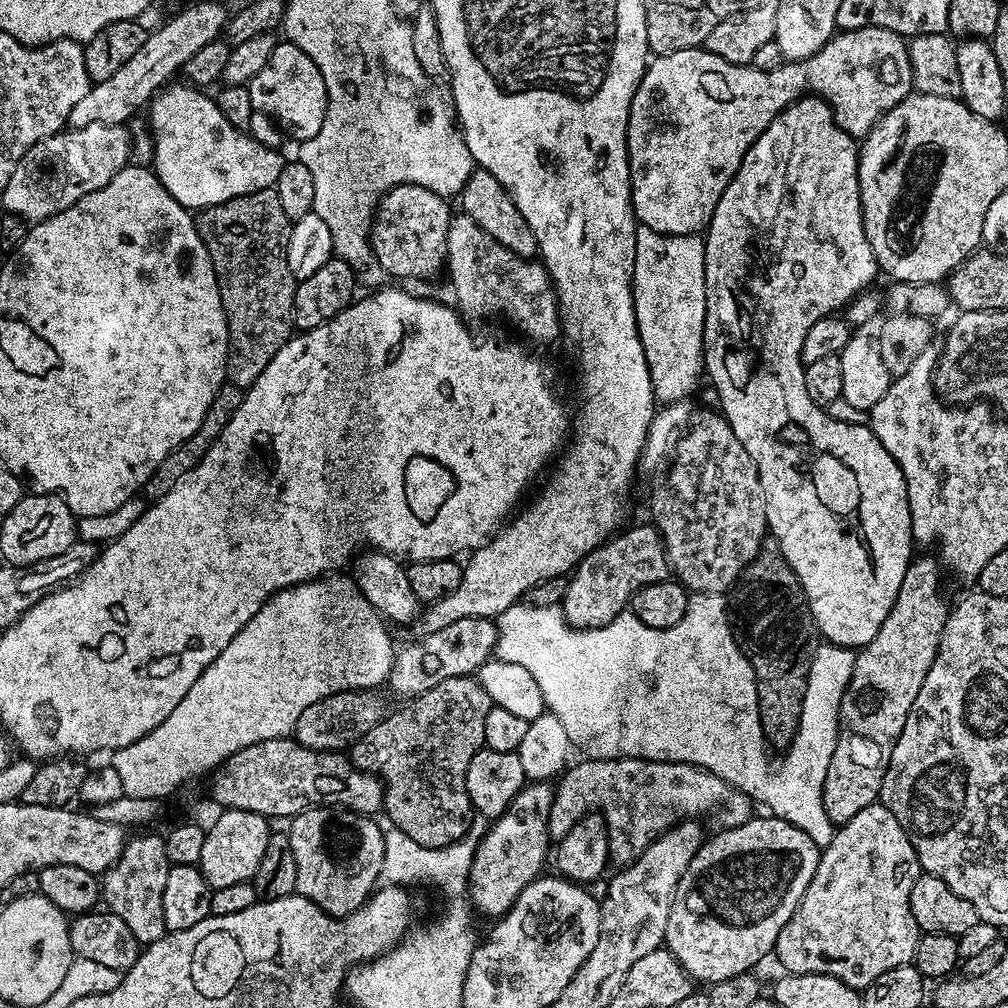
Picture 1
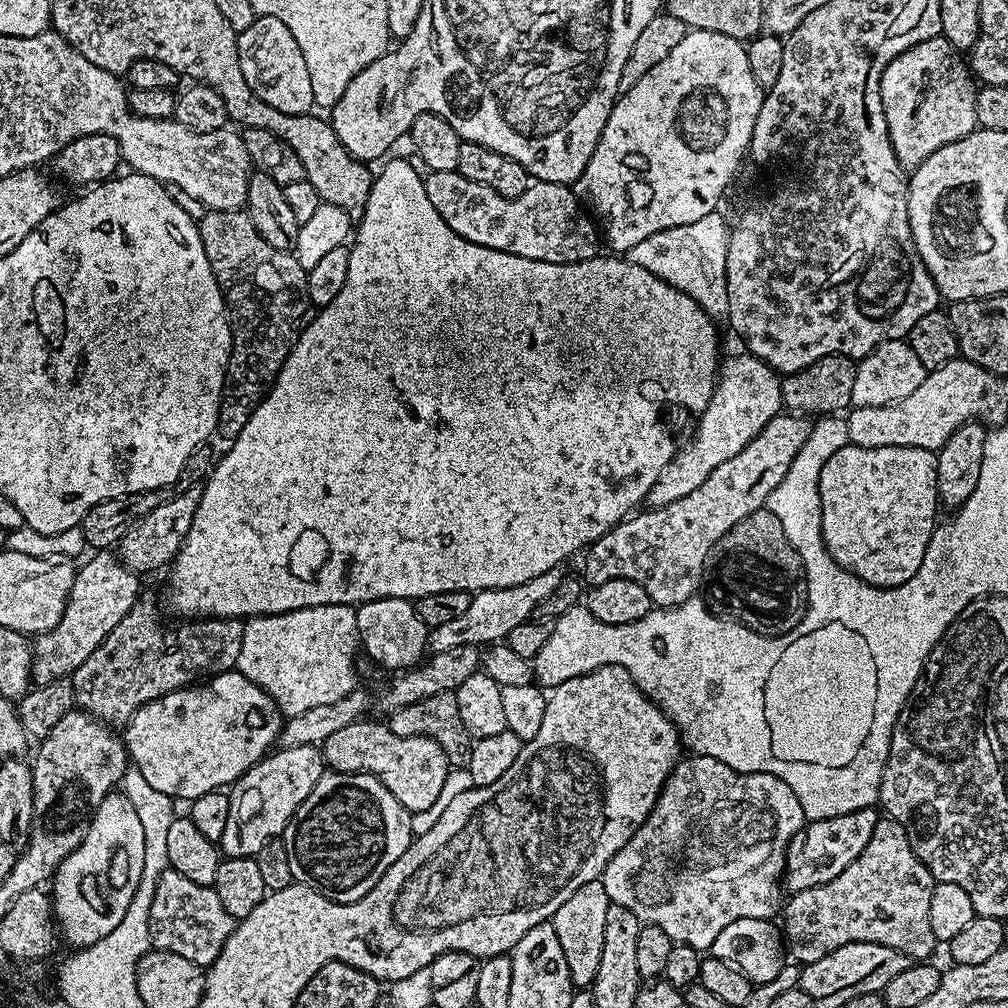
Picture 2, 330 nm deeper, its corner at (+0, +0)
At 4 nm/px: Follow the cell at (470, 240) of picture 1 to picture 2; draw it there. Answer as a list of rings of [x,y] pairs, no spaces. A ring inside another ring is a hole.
[[[457,171],[428,172],[424,185],[434,210],[442,214],[442,222],[454,234],[478,246],[555,264],[593,260],[601,251],[597,225],[569,185],[538,180],[529,183],[518,198],[506,198],[498,190],[490,190],[490,186],[482,186],[482,182],[470,182]]]

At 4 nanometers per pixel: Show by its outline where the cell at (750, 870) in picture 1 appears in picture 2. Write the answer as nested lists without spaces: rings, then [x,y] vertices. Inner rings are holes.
[[[875,807],[854,810],[850,814],[838,814],[834,818],[805,823],[798,834],[788,843],[788,854],[784,857],[782,884],[789,893],[810,890],[819,884],[830,882],[866,850],[866,842],[874,834],[878,819]]]

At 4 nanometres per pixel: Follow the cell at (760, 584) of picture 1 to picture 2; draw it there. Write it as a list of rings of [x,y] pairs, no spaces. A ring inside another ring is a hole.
[[[765,506],[754,510],[754,514],[746,514],[746,518],[742,518],[742,522],[735,524],[735,526],[713,546],[711,554],[708,555],[708,561],[704,563],[702,599],[705,604],[710,606],[711,611],[719,614],[721,617],[734,620],[738,624],[744,624],[750,630],[754,630],[763,636],[781,636],[790,630],[794,630],[794,626],[798,626],[798,622],[802,622],[804,611],[808,609],[808,575],[804,573],[802,558],[798,558],[798,550],[794,550],[794,546],[790,546],[790,538],[786,538],[786,530],[782,530],[782,522],[778,522],[778,517],[776,517],[769,508]]]

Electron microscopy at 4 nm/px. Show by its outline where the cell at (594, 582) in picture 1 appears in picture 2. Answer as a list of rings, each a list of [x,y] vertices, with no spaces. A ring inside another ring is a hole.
[[[781,414],[770,418],[770,422],[762,426],[758,435],[742,450],[738,450],[734,458],[722,462],[722,466],[718,466],[714,474],[710,474],[710,478],[706,478],[706,482],[698,486],[698,490],[686,494],[686,498],[678,498],[678,502],[670,502],[670,506],[637,511],[615,524],[606,534],[602,534],[602,538],[589,544],[582,556],[585,576],[583,579],[593,585],[610,582],[610,578],[630,578],[630,582],[638,582],[638,586],[642,586],[642,590],[650,594],[653,605],[660,610],[677,608],[682,602],[693,599],[701,587],[704,563],[708,561],[713,546],[735,524],[742,522],[746,514],[754,514],[754,510],[767,505],[770,494],[774,494],[778,482],[786,478],[790,462],[794,462],[811,429],[812,424],[800,414]]]

